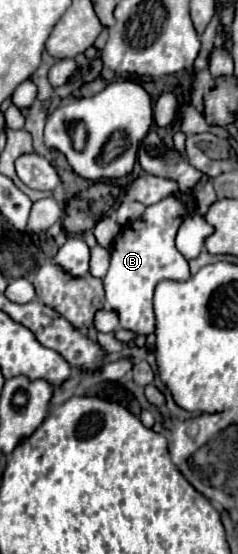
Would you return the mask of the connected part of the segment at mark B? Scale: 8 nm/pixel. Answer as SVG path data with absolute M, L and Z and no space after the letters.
M167 197L155 205L149 205L139 221L133 221L123 229L123 239L119 239L111 251L111 265L103 277L105 285L105 307L117 309L121 327L131 329L141 335L155 333L155 311L153 311L153 291L161 281L187 281L191 277L187 259L175 247L175 233L187 213L187 203L181 197Z

